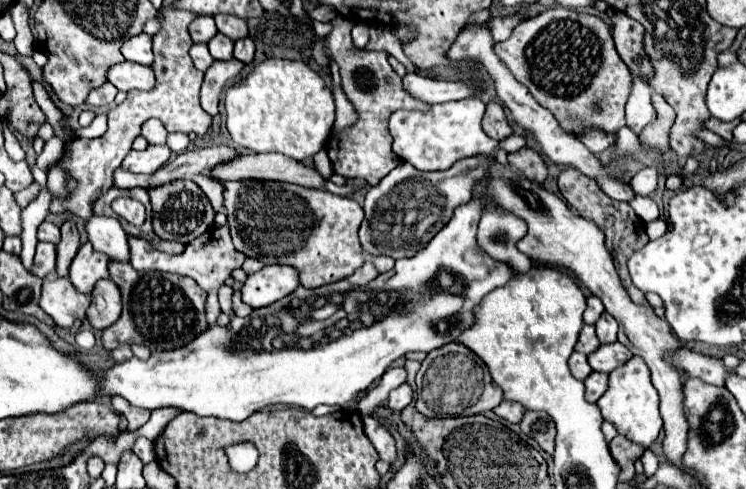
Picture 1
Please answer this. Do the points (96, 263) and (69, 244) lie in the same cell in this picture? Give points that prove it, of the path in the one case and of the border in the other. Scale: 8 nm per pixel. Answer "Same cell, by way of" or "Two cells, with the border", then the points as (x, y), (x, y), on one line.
Two cells, with the border (68, 277), (69, 267), (71, 266), (71, 263), (73, 262), (73, 259), (75, 258), (75, 255), (77, 254), (80, 245)

